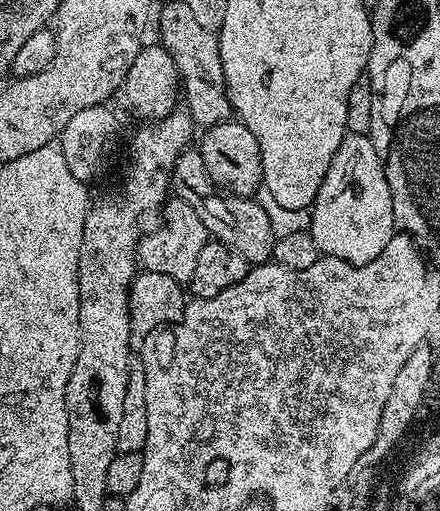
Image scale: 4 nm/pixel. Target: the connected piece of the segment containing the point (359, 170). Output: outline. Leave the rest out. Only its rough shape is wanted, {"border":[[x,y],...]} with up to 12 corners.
{"border":[[349,132],[309,211],[320,255],[364,266],[397,232],[381,151]]}

